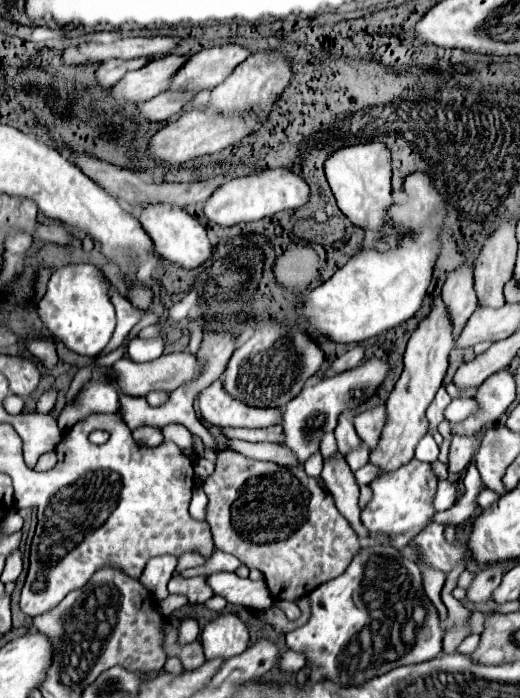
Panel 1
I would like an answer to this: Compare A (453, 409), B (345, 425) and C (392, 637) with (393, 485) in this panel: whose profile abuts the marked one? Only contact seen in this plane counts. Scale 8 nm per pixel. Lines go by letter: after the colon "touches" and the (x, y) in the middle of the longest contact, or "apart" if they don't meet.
A: apart
B: apart
C: touches (396, 547)

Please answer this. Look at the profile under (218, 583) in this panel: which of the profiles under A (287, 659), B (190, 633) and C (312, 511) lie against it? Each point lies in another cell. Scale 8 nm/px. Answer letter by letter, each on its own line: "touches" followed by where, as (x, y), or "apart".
A: apart
B: apart
C: touches (268, 590)

